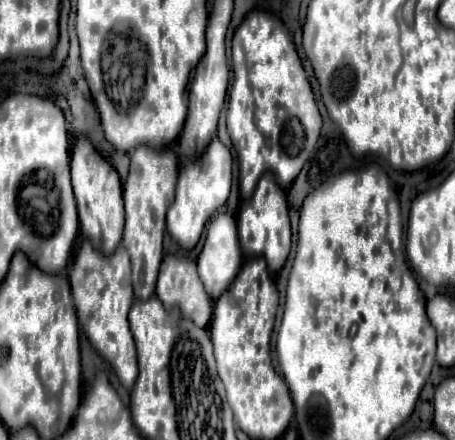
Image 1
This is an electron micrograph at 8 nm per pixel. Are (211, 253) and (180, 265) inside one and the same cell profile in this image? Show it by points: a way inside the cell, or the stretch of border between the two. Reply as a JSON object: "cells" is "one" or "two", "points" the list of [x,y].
{"cells":"two","points":[[196,260],[198,274],[204,283],[204,288],[210,295],[210,298],[213,298],[213,301],[215,301]]}

